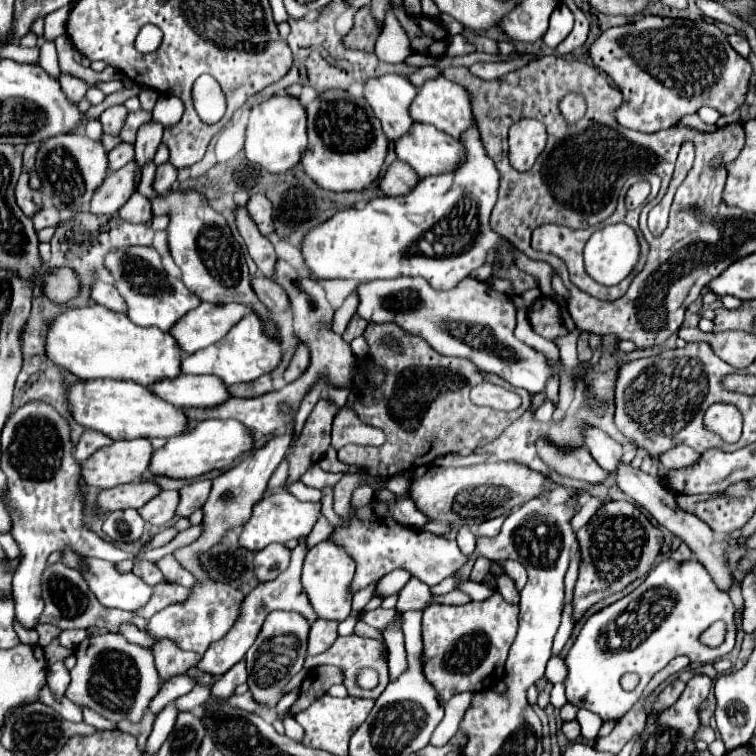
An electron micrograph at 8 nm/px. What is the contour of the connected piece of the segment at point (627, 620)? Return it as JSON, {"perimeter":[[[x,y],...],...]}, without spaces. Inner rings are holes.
{"perimeter":[[[662,561],[650,571],[640,587],[636,587],[616,603],[596,611],[582,625],[574,645],[564,659],[568,667],[568,677],[564,679],[568,703],[588,709],[600,715],[604,721],[620,719],[642,697],[648,681],[674,657],[688,655],[694,663],[714,663],[730,653],[736,641],[732,615],[734,603],[730,601],[728,593],[716,587],[710,573],[704,569],[704,565],[700,565],[700,561]],[[716,621],[726,623],[724,643],[718,647],[702,645],[698,641],[698,635]],[[624,673],[636,673],[640,677],[636,689],[622,689],[620,677]]]}

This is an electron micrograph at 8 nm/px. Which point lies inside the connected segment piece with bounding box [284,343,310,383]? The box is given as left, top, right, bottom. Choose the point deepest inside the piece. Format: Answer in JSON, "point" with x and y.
{"point":[300,362]}

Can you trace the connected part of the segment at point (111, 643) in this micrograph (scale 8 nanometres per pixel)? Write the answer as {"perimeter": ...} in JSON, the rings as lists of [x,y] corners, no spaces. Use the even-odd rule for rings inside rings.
{"perimeter":[[[118,633],[88,635],[74,649],[76,665],[70,671],[70,687],[66,697],[78,705],[90,707],[104,715],[106,719],[120,723],[122,719],[140,721],[146,711],[146,705],[152,699],[152,693],[158,693],[160,677],[156,677],[156,663],[150,649],[128,643]],[[134,707],[134,717],[132,717]]]}

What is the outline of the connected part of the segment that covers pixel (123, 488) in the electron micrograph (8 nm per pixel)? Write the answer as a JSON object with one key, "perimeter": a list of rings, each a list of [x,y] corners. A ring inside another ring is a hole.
{"perimeter":[[[140,481],[140,483],[124,483],[98,495],[98,513],[110,513],[116,509],[138,509],[148,503],[152,497],[160,493],[160,485],[156,481]]]}

